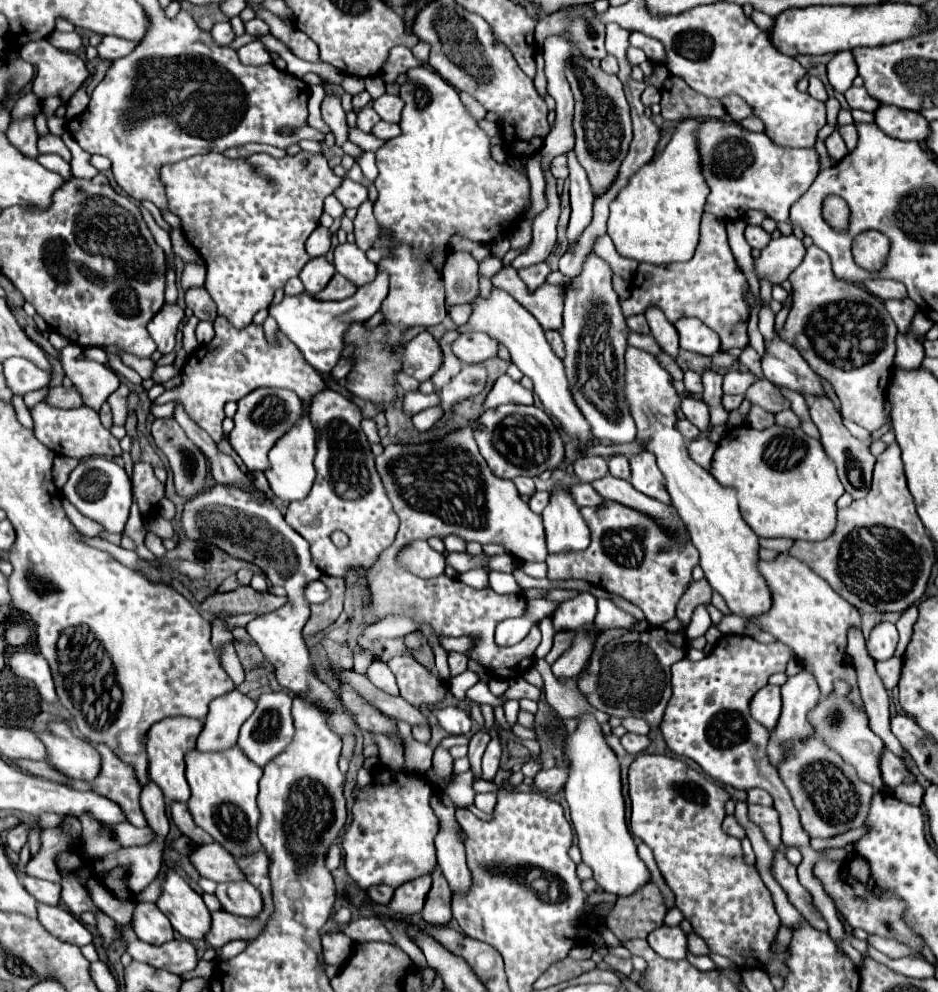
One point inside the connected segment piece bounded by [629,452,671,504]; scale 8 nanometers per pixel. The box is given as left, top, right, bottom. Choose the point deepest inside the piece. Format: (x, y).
(645, 475)

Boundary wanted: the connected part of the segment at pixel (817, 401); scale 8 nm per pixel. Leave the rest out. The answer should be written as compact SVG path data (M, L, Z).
M803 394L805 402L809 406L809 414L811 420L815 422L815 426L821 432L821 444L827 450L829 458L833 458L837 472L839 472L839 480L845 486L845 490L853 496L853 498L865 498L869 488L871 488L871 476L873 476L873 466L875 466L875 456L869 452L869 444L853 438L849 434L849 430L845 428L839 410L835 408L833 400L823 396L813 396L813 394Z

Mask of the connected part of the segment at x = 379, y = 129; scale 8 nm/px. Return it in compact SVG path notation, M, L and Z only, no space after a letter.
M381 120L381 122L377 122L377 124L373 126L371 134L375 134L375 136L381 138L381 140L391 140L391 138L395 138L395 136L401 134L401 128L399 128L399 124L387 124L387 122Z

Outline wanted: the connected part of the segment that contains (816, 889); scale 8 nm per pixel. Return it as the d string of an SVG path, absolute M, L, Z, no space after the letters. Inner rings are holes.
M723 636L715 644L713 652L707 654L703 660L691 662L689 658L683 658L675 662L671 666L673 696L667 704L661 722L661 732L669 750L673 750L679 756L695 760L713 780L729 784L739 790L763 788L773 796L775 810L779 812L783 844L795 846L803 854L803 862L797 868L799 882L811 892L813 904L829 924L829 936L837 942L845 938L845 928L837 916L833 900L827 896L821 882L813 876L813 864L823 856L843 860L847 852L843 848L833 848L823 854L809 846L809 836L801 828L799 812L791 802L791 794L767 760L765 748L769 742L769 730L755 722L749 712L751 696L767 684L771 674L785 672L785 666L791 658L793 658L791 648L781 642L761 644L749 636Z

